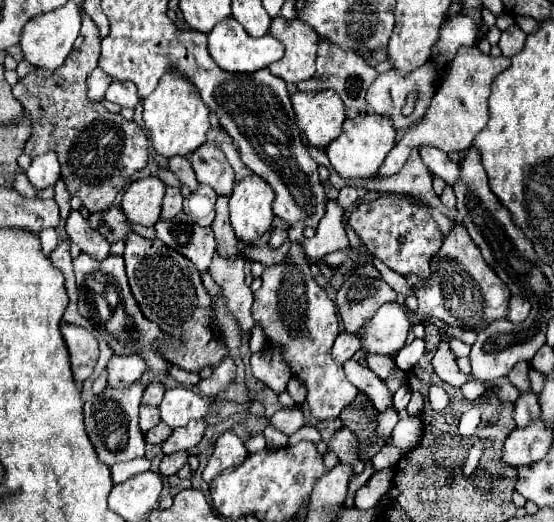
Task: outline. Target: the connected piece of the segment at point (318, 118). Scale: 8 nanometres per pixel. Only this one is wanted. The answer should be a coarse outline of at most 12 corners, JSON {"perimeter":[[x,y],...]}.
{"perimeter":[[335,90],[295,92],[297,124],[311,146],[339,136],[345,106]]}

